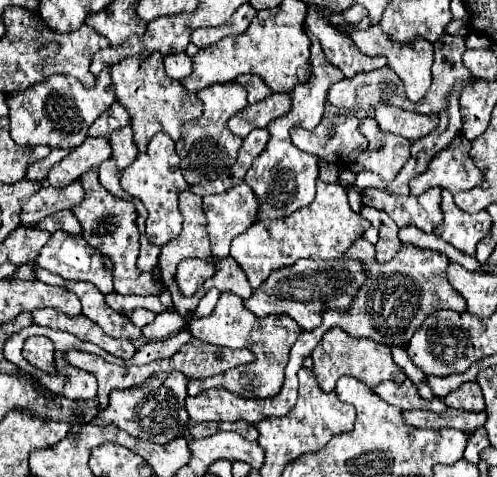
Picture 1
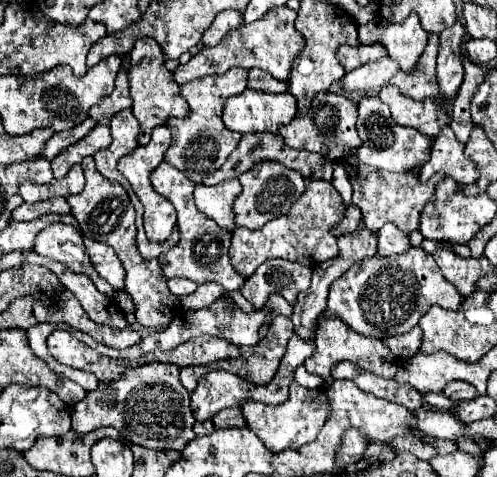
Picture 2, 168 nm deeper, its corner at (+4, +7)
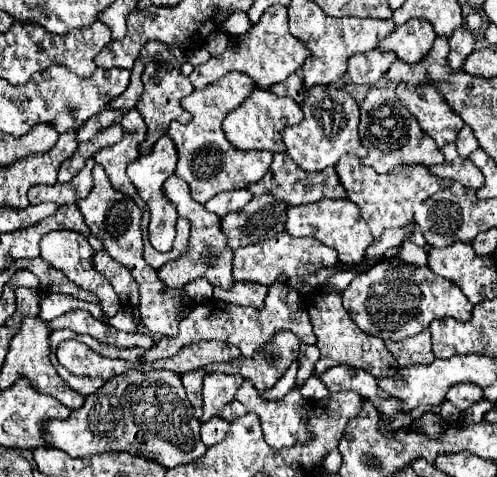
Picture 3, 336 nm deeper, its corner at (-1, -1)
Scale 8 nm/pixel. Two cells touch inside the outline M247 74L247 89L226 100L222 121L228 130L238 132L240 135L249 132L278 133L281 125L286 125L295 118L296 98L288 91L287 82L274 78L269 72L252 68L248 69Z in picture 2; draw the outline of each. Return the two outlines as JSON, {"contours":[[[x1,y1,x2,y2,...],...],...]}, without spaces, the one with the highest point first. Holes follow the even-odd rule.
{"contours":[[[248,69,247,74,247,89,274,94,288,91,287,82,274,78,269,72,262,71,262,69]],[[246,89,241,94,231,96,226,100,222,121,228,130,238,132,240,135,249,132,278,133,281,125,286,125,295,118,296,111,296,98,289,91,274,94]]]}

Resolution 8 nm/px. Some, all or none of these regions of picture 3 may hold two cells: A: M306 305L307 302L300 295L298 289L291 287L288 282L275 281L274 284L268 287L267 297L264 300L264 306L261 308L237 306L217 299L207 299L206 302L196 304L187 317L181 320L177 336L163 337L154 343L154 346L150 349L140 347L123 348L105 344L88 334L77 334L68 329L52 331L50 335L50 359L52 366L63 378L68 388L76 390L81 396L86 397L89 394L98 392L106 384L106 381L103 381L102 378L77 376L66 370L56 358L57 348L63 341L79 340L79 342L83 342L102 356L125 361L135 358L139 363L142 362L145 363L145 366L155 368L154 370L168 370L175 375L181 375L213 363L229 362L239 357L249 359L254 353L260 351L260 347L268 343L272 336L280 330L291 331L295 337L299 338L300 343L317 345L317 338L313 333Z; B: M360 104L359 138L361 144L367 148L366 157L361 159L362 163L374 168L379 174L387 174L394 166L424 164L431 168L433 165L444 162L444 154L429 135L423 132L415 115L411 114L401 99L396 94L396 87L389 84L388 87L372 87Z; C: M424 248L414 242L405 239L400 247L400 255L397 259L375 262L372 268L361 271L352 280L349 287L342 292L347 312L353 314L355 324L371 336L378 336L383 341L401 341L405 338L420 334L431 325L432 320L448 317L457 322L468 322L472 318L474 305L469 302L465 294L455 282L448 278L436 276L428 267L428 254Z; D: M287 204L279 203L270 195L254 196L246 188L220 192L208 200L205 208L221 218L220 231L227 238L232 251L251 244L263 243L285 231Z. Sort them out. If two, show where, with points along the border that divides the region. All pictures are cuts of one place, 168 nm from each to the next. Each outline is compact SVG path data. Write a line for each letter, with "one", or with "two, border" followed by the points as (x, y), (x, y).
A: two, border (242, 356), (232, 343), (214, 339), (202, 339), (188, 343), (172, 356), (145, 363)
B: one
C: two, border (397, 258), (406, 263), (427, 267)
D: two, border (254, 197), (241, 208), (229, 211), (221, 218)

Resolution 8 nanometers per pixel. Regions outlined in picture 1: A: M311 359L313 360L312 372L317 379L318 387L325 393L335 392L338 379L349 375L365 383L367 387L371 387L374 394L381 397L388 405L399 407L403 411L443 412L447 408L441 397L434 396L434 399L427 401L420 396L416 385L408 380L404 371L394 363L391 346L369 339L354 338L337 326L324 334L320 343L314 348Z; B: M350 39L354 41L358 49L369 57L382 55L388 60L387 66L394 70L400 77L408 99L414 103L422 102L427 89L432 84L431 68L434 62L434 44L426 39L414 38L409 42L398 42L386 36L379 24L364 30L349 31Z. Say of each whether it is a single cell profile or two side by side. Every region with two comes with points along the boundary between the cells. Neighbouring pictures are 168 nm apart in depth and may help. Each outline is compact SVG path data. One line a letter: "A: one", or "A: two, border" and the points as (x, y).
A: two, border (407, 378), (401, 381), (385, 380), (371, 388)
B: one

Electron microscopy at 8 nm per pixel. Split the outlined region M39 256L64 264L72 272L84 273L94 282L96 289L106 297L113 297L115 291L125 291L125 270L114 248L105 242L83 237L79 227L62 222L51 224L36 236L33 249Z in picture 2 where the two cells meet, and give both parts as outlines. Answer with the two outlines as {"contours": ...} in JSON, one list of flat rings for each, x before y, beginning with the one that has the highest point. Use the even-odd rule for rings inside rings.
{"contours":[[[62,222,51,224,36,236,33,249,39,256,64,264,72,272,84,273,96,289,106,297,113,297,115,289,92,267,79,227]],[[83,237,83,242,96,273,110,283,115,291,125,291,123,284,125,270,114,248,105,242,98,242,91,238]]]}

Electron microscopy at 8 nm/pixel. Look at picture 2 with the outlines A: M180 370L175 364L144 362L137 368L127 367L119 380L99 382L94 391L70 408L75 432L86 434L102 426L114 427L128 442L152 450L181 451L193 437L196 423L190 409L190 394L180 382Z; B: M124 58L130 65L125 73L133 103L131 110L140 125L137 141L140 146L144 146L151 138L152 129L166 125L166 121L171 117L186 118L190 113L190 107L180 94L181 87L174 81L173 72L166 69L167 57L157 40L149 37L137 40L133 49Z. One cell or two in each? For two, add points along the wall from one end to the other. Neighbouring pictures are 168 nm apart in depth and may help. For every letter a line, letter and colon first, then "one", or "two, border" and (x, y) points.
A: one
B: one

